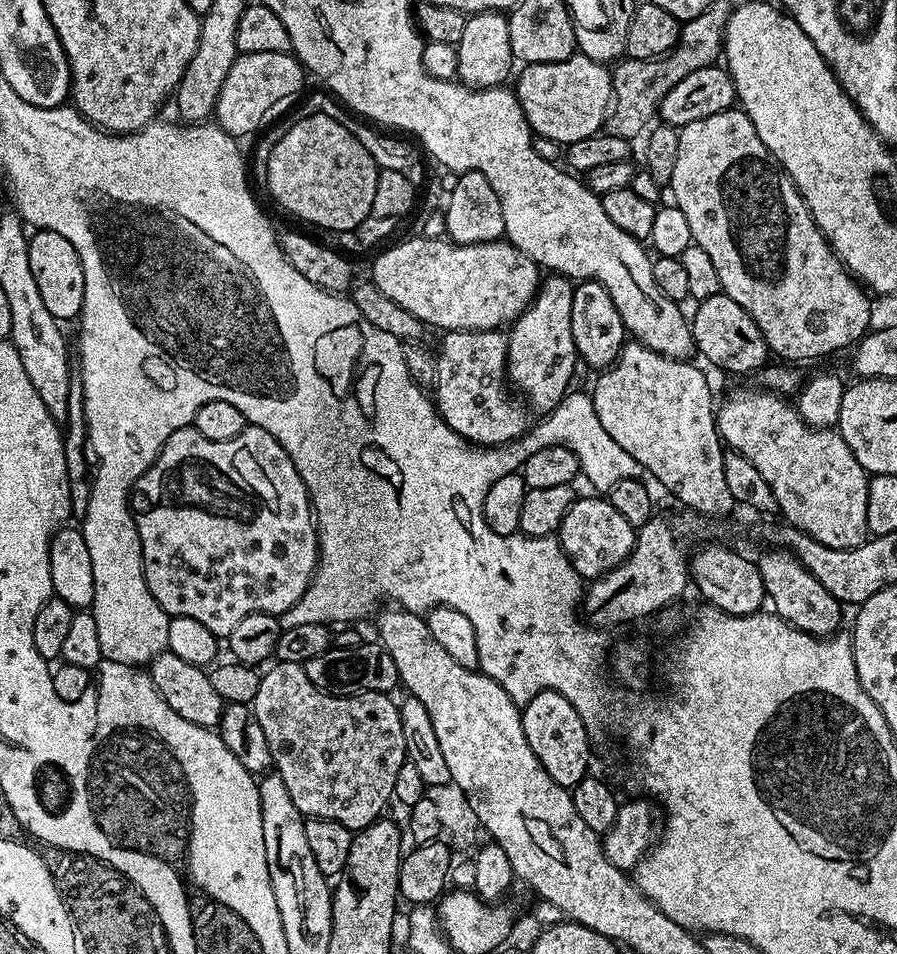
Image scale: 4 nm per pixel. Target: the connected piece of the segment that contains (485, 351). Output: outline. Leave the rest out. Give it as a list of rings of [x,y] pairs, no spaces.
[[[458,330],[444,332],[441,337],[440,353],[436,356],[434,403],[446,426],[473,446],[508,446],[519,441],[530,427],[529,409],[523,399],[514,395],[506,379],[508,332]]]

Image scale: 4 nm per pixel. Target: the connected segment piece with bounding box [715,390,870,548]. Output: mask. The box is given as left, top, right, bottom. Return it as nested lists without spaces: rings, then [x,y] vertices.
[[[751,390],[752,392],[744,392],[741,396],[732,396],[724,405],[715,409],[716,413],[716,429],[720,432],[721,441],[731,451],[742,454],[742,458],[750,458],[750,462],[754,462],[754,466],[758,470],[758,474],[762,474],[763,480],[770,486],[770,490],[774,490],[774,498],[776,499],[776,507],[779,515],[784,515],[783,518],[789,525],[796,527],[800,531],[804,531],[810,538],[817,539],[822,546],[834,548],[856,548],[863,544],[866,537],[869,535],[868,527],[866,526],[866,498],[868,497],[868,481],[870,476],[865,472],[862,465],[851,453],[850,448],[840,436],[839,432],[831,428],[811,428],[809,424],[804,422],[800,417],[799,412],[785,397],[775,393],[766,392],[763,390]]]

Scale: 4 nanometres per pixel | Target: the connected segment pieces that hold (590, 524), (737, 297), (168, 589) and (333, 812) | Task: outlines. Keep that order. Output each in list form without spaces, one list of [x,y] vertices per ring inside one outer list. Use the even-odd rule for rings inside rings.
[[[581,495],[570,506],[566,518],[560,523],[558,539],[576,573],[585,581],[593,582],[628,558],[635,546],[637,529],[632,528],[618,510],[614,510],[608,499],[589,495]]]
[[[729,110],[727,112],[719,112],[718,114],[710,114],[710,118],[698,118],[698,122],[690,122],[685,128],[679,129],[679,135],[678,158],[674,167],[673,180],[670,185],[670,191],[672,191],[673,196],[671,196],[671,199],[674,201],[676,207],[682,210],[682,214],[686,214],[686,222],[690,222],[690,234],[692,235],[694,243],[698,246],[702,246],[702,250],[706,250],[706,254],[710,254],[711,260],[714,261],[714,267],[718,270],[718,278],[720,279],[722,292],[732,298],[734,302],[738,302],[738,304],[742,306],[742,309],[750,314],[750,318],[757,323],[758,330],[762,332],[762,338],[764,338],[766,343],[768,343],[769,353],[771,353],[773,357],[779,358],[781,361],[796,362],[792,360],[816,360],[819,356],[828,356],[831,352],[838,351],[839,348],[849,347],[848,349],[851,349],[853,345],[865,336],[870,328],[868,323],[872,320],[872,304],[868,301],[869,293],[865,291],[860,281],[857,280],[847,268],[845,268],[843,262],[836,257],[836,252],[828,244],[827,238],[825,238],[825,236],[818,230],[818,226],[814,222],[814,218],[810,214],[810,210],[806,206],[806,202],[802,198],[802,194],[796,188],[796,183],[793,182],[793,180],[789,178],[787,172],[780,167],[780,163],[773,160],[770,150],[766,150],[766,146],[762,142],[762,138],[758,138],[758,130],[754,130],[754,122],[750,122],[750,118],[744,113],[743,110]]]
[[[194,426],[174,430],[170,438],[162,446],[158,458],[149,466],[136,480],[135,486],[130,493],[130,507],[132,517],[138,530],[140,549],[144,559],[144,577],[150,594],[162,606],[162,610],[168,613],[169,617],[185,616],[194,618],[194,622],[202,622],[206,630],[210,630],[218,638],[226,638],[246,614],[261,612],[271,616],[283,617],[302,598],[302,594],[312,581],[318,563],[318,529],[314,519],[312,506],[308,498],[308,491],[294,466],[292,459],[282,450],[282,446],[266,430],[245,426],[242,434],[230,438],[226,442],[210,442],[210,438],[202,438]]]
[[[276,662],[272,666],[268,676],[266,672],[266,696],[268,692],[266,729],[269,750],[272,755],[274,770],[282,778],[282,782],[286,782],[286,790],[290,790],[290,798],[294,798],[294,806],[298,806],[298,810],[306,818],[310,816],[330,818],[334,822],[342,822],[342,826],[353,830],[365,828],[374,823],[375,820],[381,819],[385,815],[384,807],[387,806],[388,800],[390,804],[393,799],[392,791],[394,790],[394,782],[398,779],[398,770],[402,770],[402,766],[406,762],[404,739],[402,738],[402,718],[397,701],[395,699],[392,701],[393,697],[383,692],[357,692],[351,696],[331,696],[322,690],[318,690],[318,686],[314,686],[314,682],[310,682],[310,678],[306,678],[303,664]]]

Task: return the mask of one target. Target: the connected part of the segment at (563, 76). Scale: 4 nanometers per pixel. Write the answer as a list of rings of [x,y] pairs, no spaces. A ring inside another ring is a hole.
[[[579,54],[568,56],[562,62],[546,62],[545,64],[524,64],[515,77],[514,91],[522,110],[526,114],[526,122],[537,136],[545,136],[561,146],[578,142],[582,138],[590,138],[604,127],[604,117],[612,103],[612,74],[605,65],[594,62]]]

